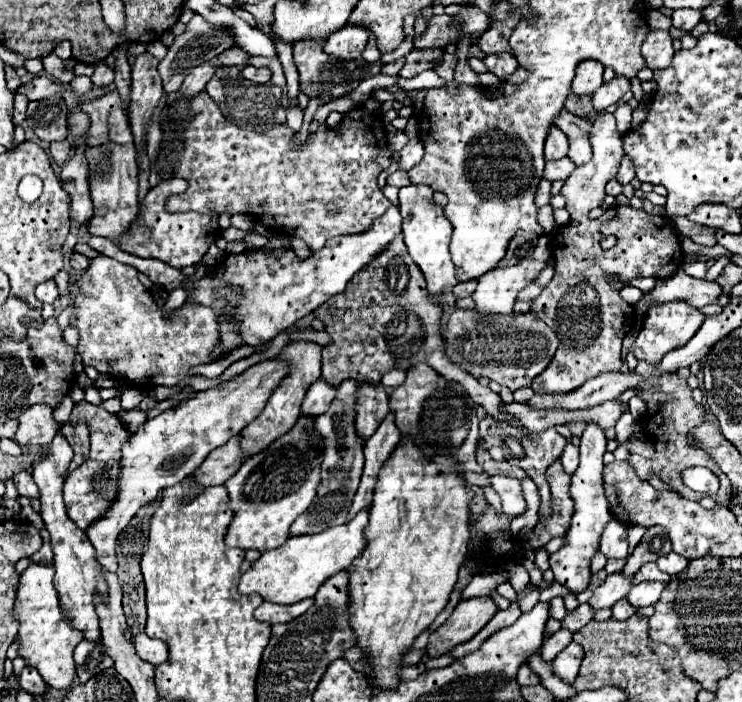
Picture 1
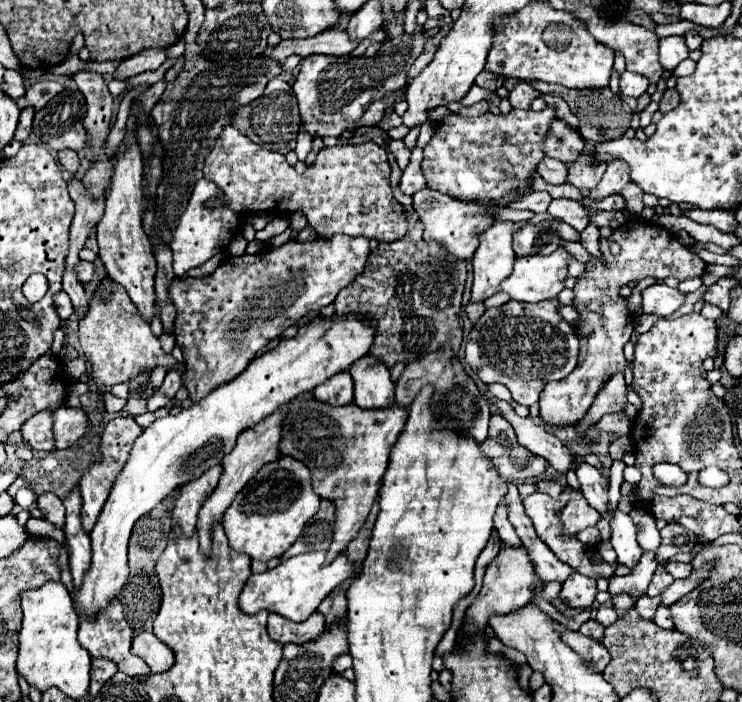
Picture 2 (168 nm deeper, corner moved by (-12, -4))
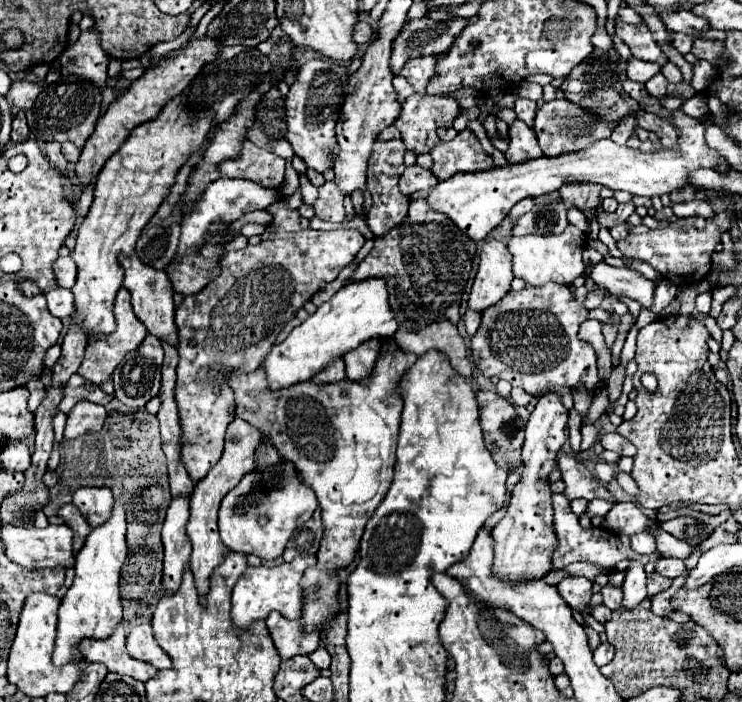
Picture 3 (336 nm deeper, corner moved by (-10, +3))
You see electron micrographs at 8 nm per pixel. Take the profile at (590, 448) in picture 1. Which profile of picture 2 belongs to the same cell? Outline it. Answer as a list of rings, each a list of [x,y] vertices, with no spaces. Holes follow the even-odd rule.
[[[574,572],[560,590],[560,600],[566,602],[570,608],[590,608],[594,598],[596,598],[598,590],[596,590],[596,580],[580,576],[578,572]]]

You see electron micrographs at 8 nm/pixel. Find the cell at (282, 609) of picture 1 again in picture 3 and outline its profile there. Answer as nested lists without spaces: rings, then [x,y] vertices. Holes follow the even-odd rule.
[[[272,611],[266,619],[270,637],[280,653],[282,659],[294,657],[294,655],[310,655],[320,647],[320,635],[318,629],[304,631],[300,619],[286,619],[278,611]]]

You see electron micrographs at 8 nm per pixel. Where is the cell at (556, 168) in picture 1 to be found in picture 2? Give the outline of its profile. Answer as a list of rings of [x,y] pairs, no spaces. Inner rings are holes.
[[[544,158],[538,164],[538,174],[548,182],[548,184],[564,184],[566,182],[566,174],[568,174],[568,166],[564,162],[552,160],[552,158]]]

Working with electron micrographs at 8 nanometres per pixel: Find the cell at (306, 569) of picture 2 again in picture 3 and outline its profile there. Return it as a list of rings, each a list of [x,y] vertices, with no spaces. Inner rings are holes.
[[[314,555],[306,557],[296,557],[290,563],[282,563],[278,567],[248,567],[244,575],[238,579],[234,585],[232,593],[232,619],[238,627],[248,627],[256,619],[266,619],[270,611],[280,611],[286,619],[300,619],[304,603],[306,603],[306,593],[304,587],[300,587],[300,579],[306,571],[306,567],[316,565]]]

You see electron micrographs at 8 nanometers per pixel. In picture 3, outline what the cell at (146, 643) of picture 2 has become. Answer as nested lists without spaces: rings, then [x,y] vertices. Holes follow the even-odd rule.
[[[150,623],[134,627],[128,635],[126,647],[132,657],[150,663],[156,669],[170,669],[170,665],[172,665],[172,659],[168,657],[168,653],[156,643]]]

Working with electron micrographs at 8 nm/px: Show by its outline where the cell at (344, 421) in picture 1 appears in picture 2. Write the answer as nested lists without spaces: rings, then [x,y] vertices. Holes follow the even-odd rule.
[[[322,500],[316,516],[306,524],[300,538],[280,556],[280,560],[292,558],[304,552],[328,550],[332,542],[332,528],[334,528],[334,504],[330,500]]]

